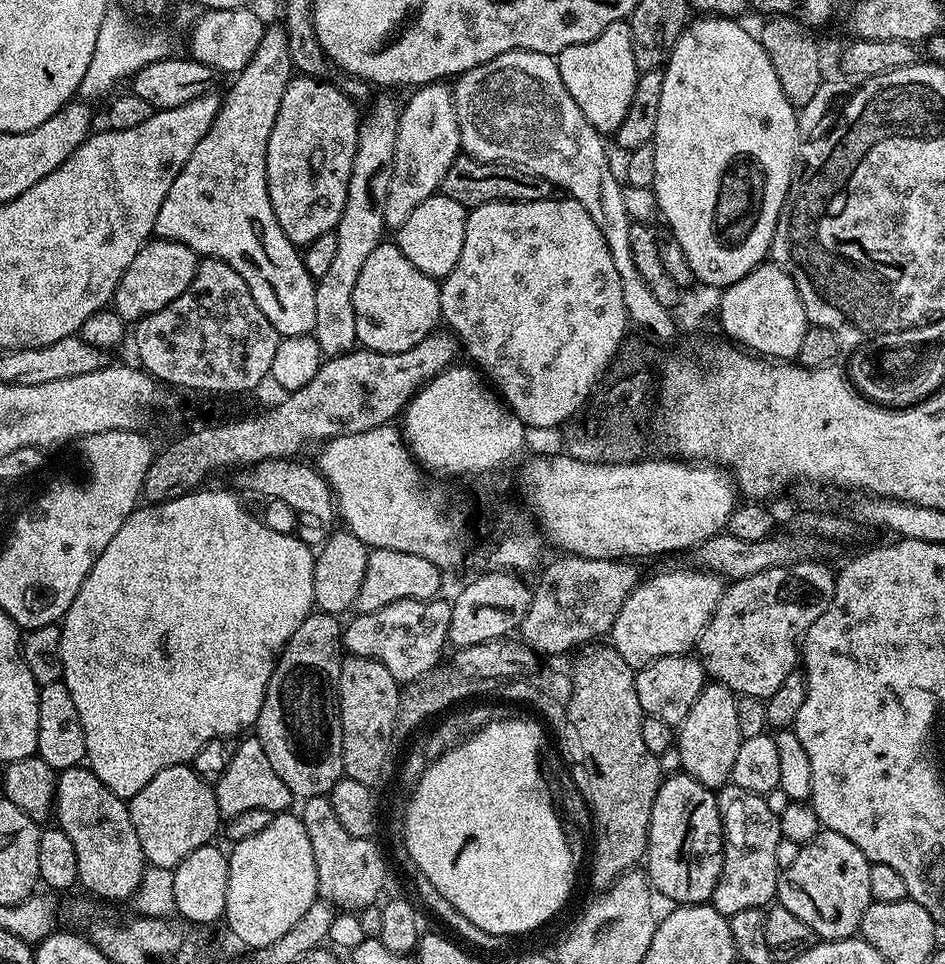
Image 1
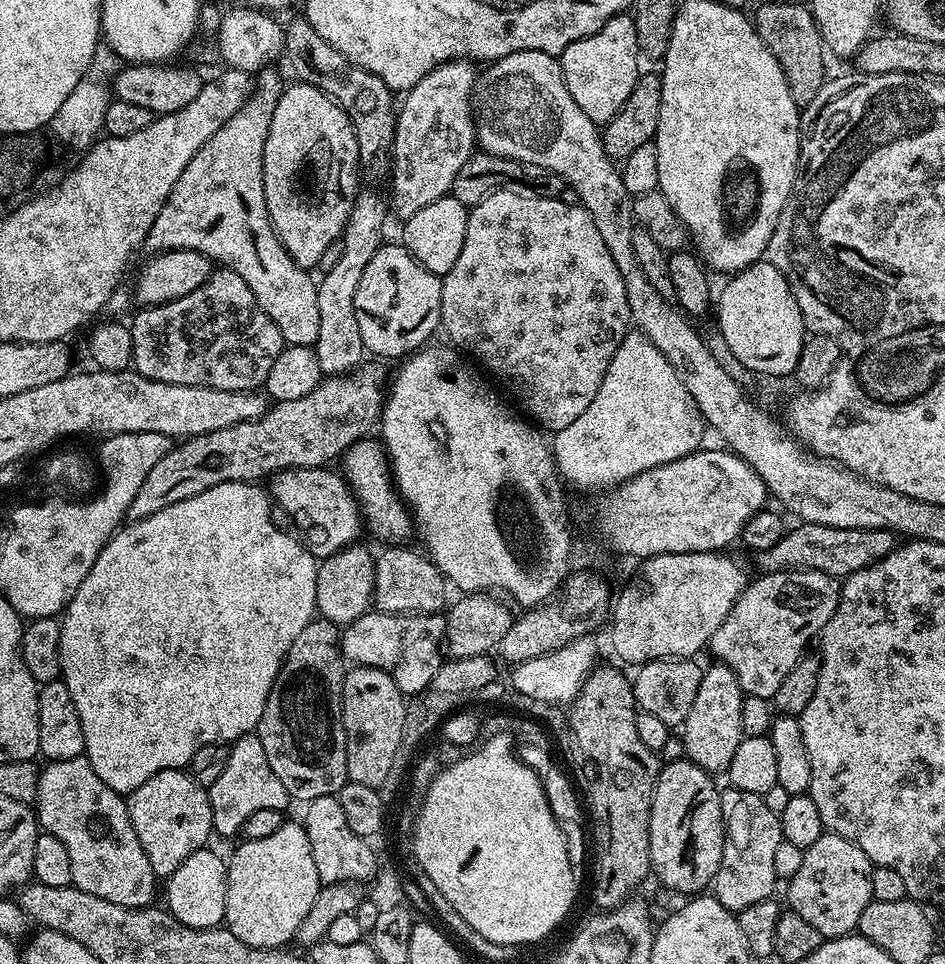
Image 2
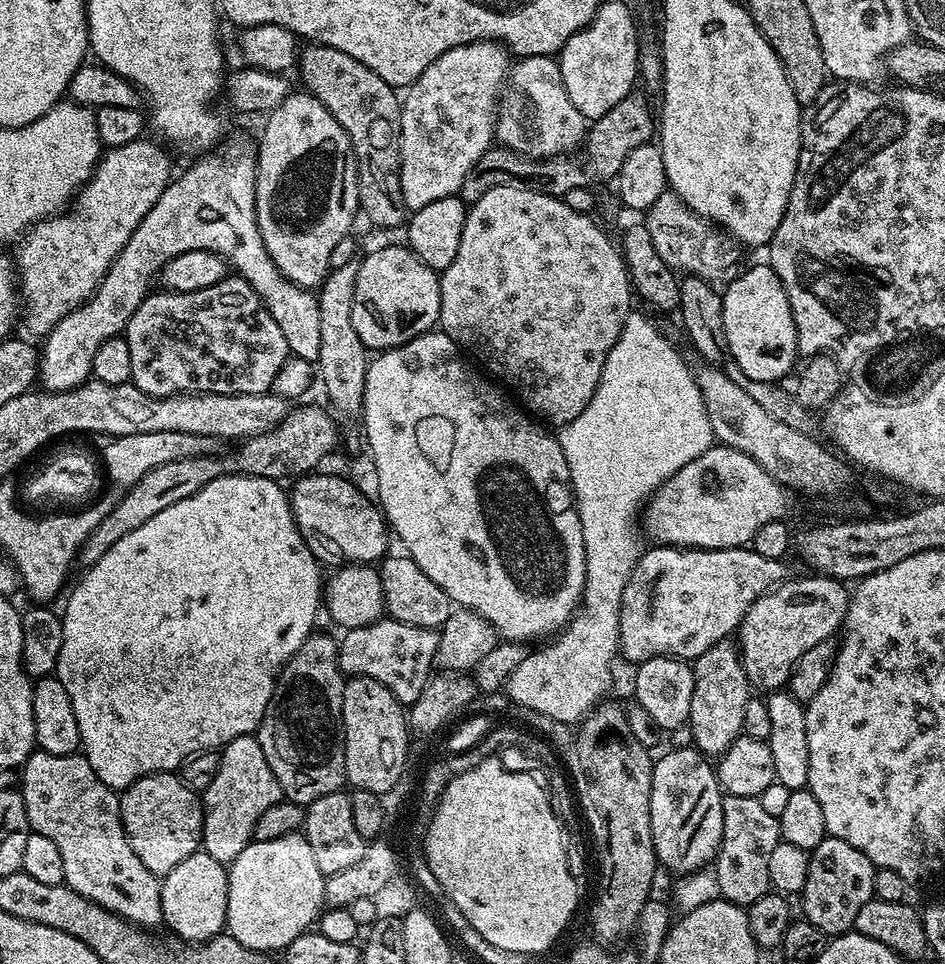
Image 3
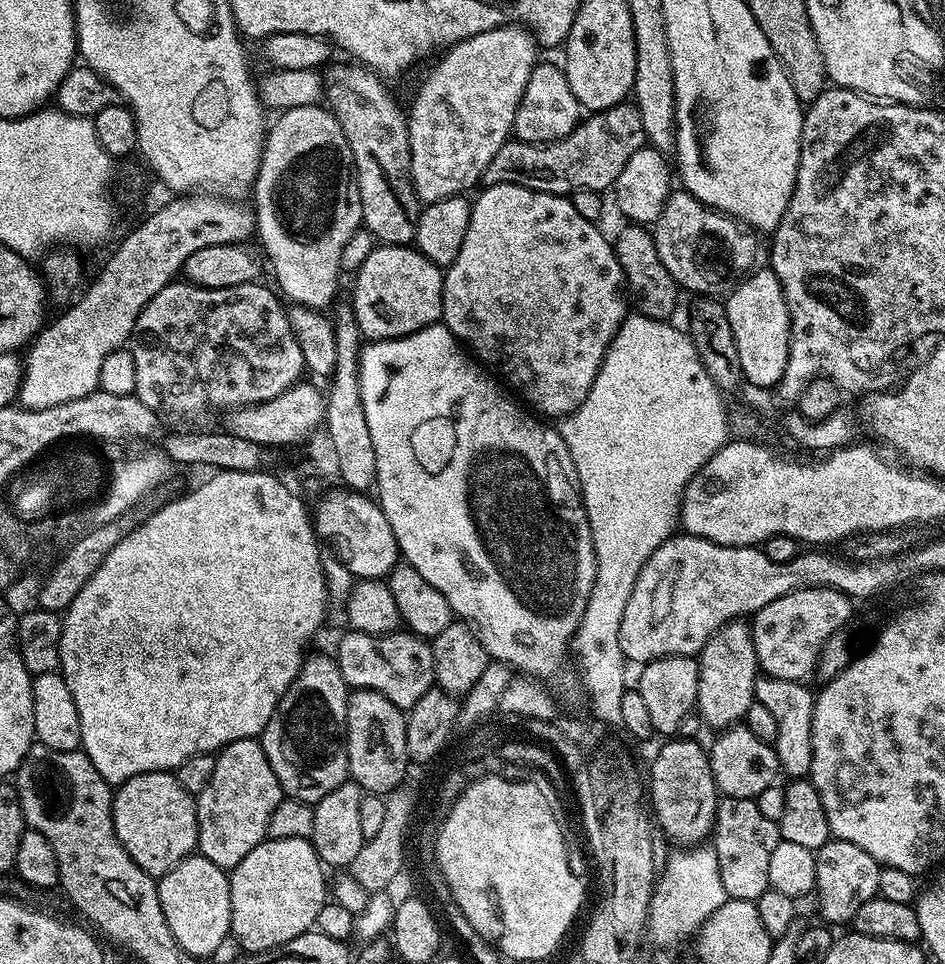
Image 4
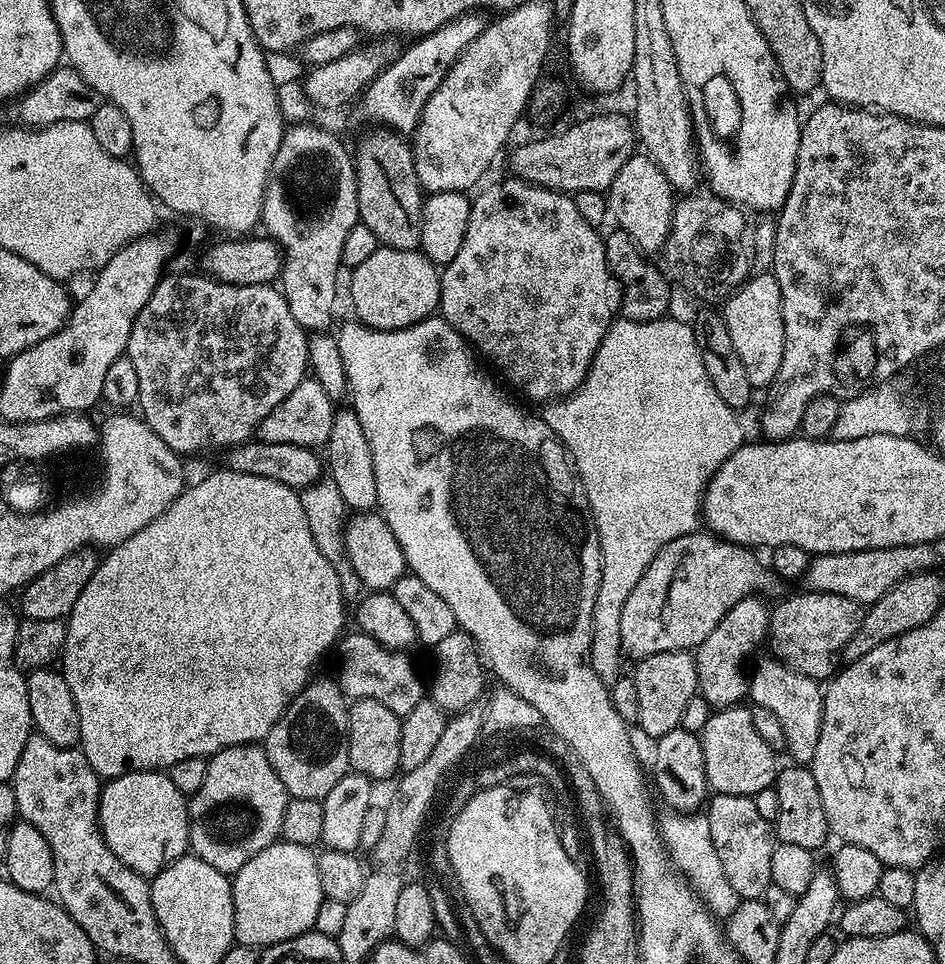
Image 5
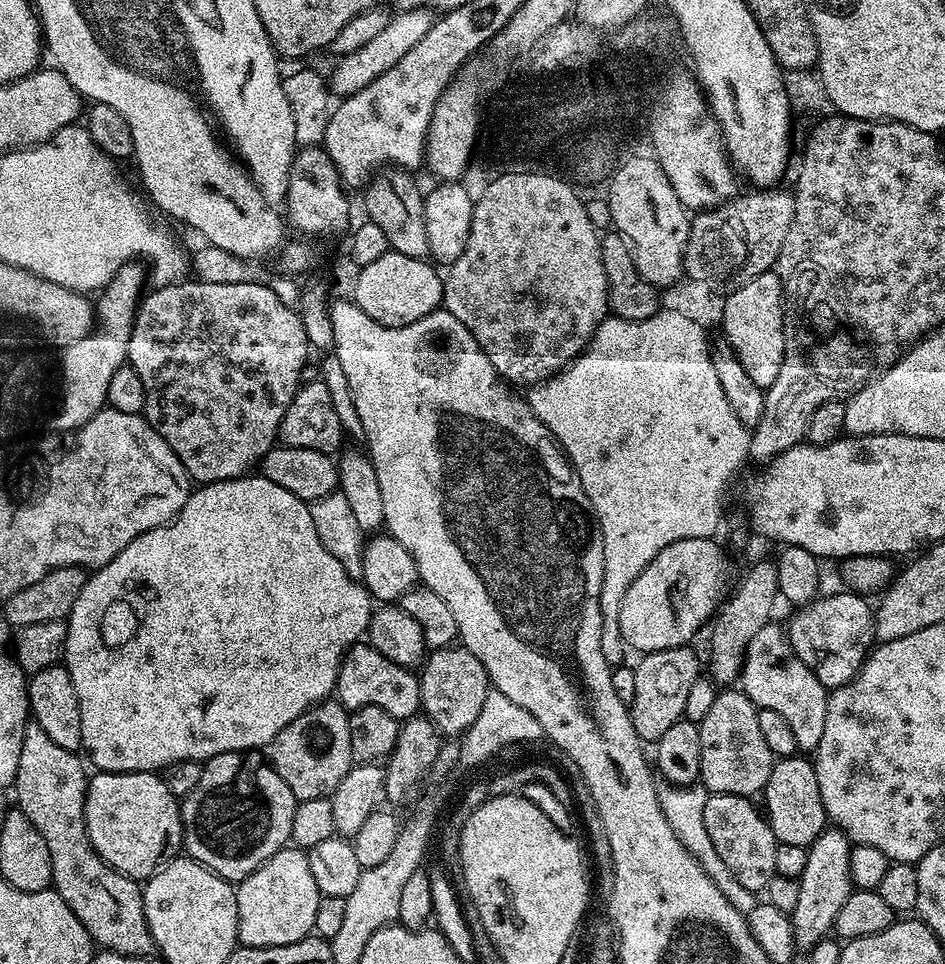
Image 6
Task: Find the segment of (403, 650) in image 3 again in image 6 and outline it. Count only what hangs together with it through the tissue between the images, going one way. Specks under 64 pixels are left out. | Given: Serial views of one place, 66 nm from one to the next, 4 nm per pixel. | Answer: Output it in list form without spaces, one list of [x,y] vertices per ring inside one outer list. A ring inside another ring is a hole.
[[[357,642],[344,653],[336,679],[335,699],[343,708],[355,710],[366,706],[378,706],[398,721],[405,721],[421,711],[420,677],[413,669],[390,662],[367,642]]]

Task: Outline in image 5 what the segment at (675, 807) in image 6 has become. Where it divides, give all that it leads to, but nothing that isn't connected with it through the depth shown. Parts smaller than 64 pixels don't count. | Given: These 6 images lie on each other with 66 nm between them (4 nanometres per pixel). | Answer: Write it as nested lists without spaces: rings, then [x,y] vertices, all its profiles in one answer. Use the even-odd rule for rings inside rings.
[[[665,807],[657,811],[657,827],[673,867],[695,889],[697,896],[707,905],[708,911],[720,920],[732,916],[741,898],[727,881],[722,862],[719,861],[718,850],[711,841],[707,815],[700,812],[684,813],[675,808]]]

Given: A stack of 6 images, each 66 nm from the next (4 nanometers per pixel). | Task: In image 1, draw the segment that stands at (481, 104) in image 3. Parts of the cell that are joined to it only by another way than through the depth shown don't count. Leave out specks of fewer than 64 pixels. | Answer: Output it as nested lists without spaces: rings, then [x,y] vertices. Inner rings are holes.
[[[437,82],[417,87],[400,110],[394,166],[390,186],[386,194],[385,229],[395,230],[414,214],[417,206],[422,206],[426,198],[441,191],[446,170],[461,155],[460,131],[456,107],[452,101],[452,89],[447,83]]]

